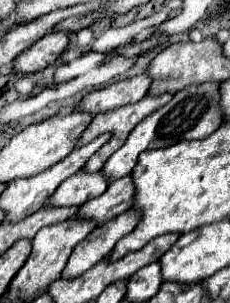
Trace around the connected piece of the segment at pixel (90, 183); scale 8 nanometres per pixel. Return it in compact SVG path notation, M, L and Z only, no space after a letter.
M80 170L74 176L66 178L54 196L48 200L50 206L82 206L84 202L100 196L108 188L108 178L104 172L86 172Z

